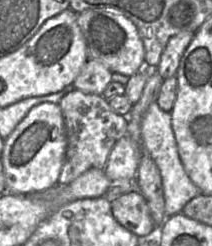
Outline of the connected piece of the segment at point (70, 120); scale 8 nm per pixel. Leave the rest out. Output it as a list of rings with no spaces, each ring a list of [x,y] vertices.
[[[74,90],[59,103],[67,135],[67,151],[59,176],[60,185],[67,185],[91,168],[105,168],[115,144],[128,135],[129,118],[117,114],[103,95]]]

